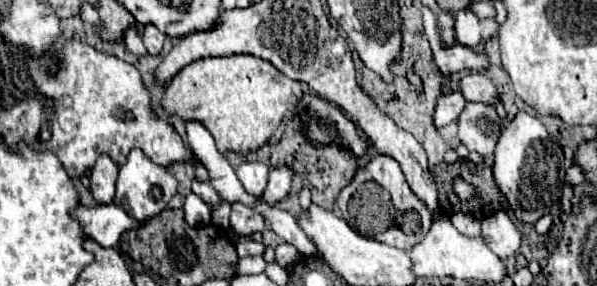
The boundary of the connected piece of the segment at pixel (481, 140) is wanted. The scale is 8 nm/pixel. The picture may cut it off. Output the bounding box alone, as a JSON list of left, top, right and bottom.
[459,103,501,157]

